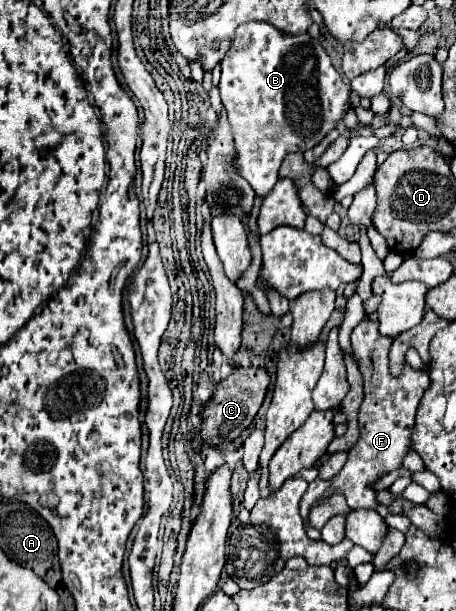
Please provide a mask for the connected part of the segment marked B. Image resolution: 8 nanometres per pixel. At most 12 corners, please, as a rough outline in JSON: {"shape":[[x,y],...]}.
{"shape":[[238,27],[218,89],[260,197],[350,87],[308,33]]}

